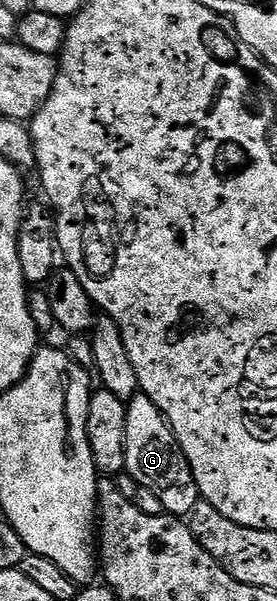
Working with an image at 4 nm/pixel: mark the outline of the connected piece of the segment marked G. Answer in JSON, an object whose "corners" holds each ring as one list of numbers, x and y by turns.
{"corners":[[142,392,135,394,126,404,126,464,125,471,142,490,154,492,162,500,164,513,173,516,191,515,197,502,201,501,200,489,192,475,190,464,168,427,164,414]]}

